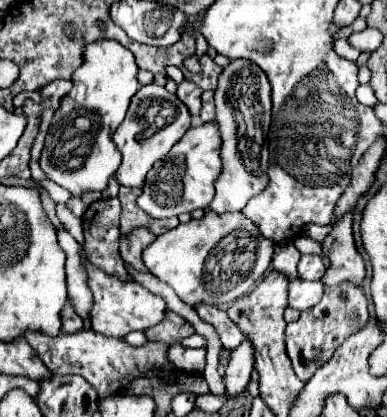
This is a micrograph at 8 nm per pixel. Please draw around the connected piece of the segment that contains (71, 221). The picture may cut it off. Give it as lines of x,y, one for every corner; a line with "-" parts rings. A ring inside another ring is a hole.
57,201
57,205
59,207
63,207
61,211
61,215
65,215
65,217
59,217
61,219
61,223
67,227
67,231
79,241
79,243
83,243
83,227
81,227
81,219
77,219
69,209
67,209
67,205
61,205
59,201

